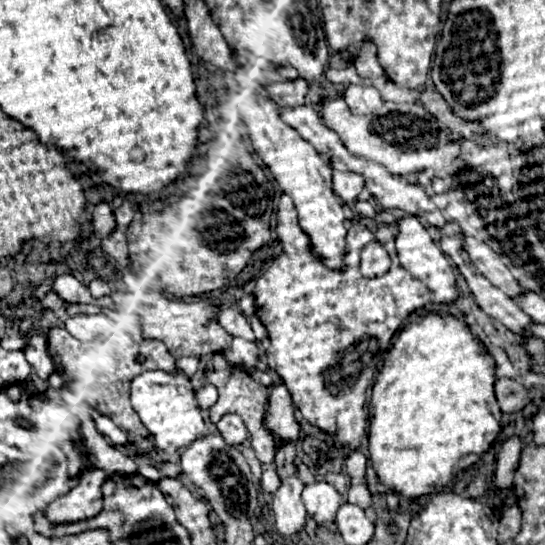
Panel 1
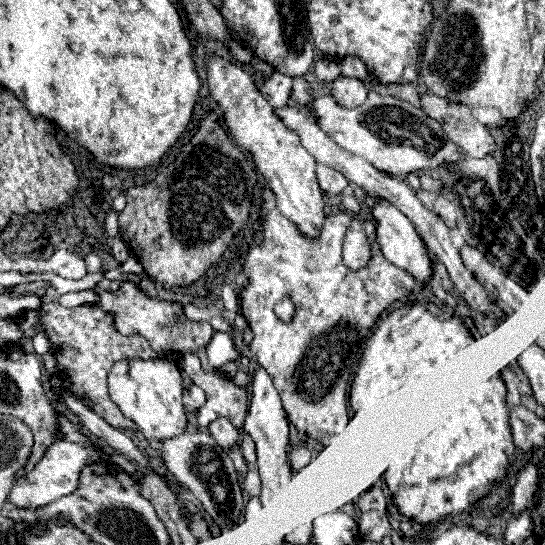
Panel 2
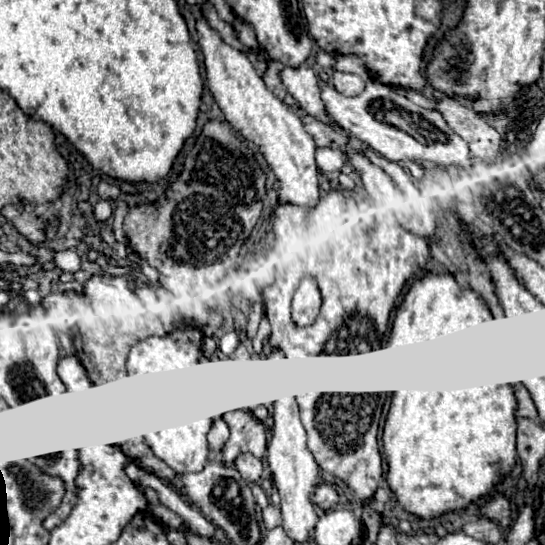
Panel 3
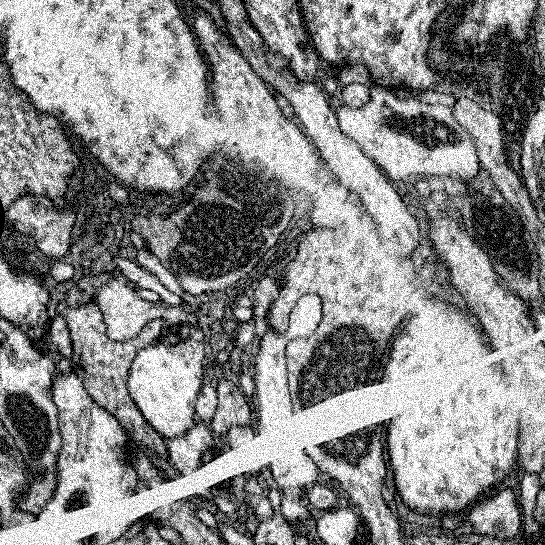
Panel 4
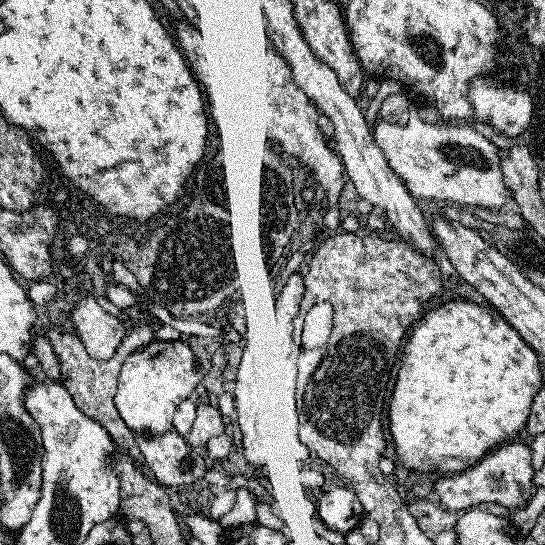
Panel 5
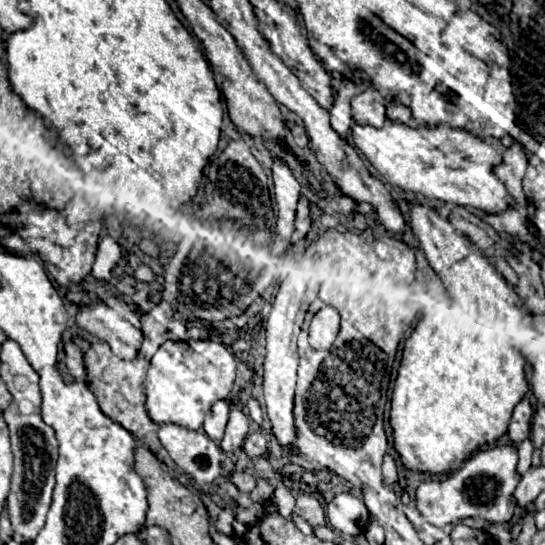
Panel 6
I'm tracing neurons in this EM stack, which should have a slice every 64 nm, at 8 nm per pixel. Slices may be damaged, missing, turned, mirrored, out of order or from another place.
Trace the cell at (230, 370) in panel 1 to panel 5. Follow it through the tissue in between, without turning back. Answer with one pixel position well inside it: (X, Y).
(208, 420)

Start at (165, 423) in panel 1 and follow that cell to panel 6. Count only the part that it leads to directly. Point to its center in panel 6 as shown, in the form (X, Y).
(185, 378)

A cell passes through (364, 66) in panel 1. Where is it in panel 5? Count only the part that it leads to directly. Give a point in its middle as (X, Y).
(389, 87)

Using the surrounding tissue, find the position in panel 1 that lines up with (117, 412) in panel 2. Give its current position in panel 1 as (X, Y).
(139, 424)

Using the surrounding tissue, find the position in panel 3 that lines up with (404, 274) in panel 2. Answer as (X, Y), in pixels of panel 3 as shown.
(417, 248)

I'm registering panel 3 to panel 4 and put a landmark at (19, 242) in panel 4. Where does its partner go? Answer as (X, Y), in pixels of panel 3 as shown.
(5, 240)

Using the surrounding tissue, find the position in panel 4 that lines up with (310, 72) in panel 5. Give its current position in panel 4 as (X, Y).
(266, 59)

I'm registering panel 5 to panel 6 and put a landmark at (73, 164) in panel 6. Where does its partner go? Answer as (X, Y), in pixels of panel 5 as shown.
(58, 168)

